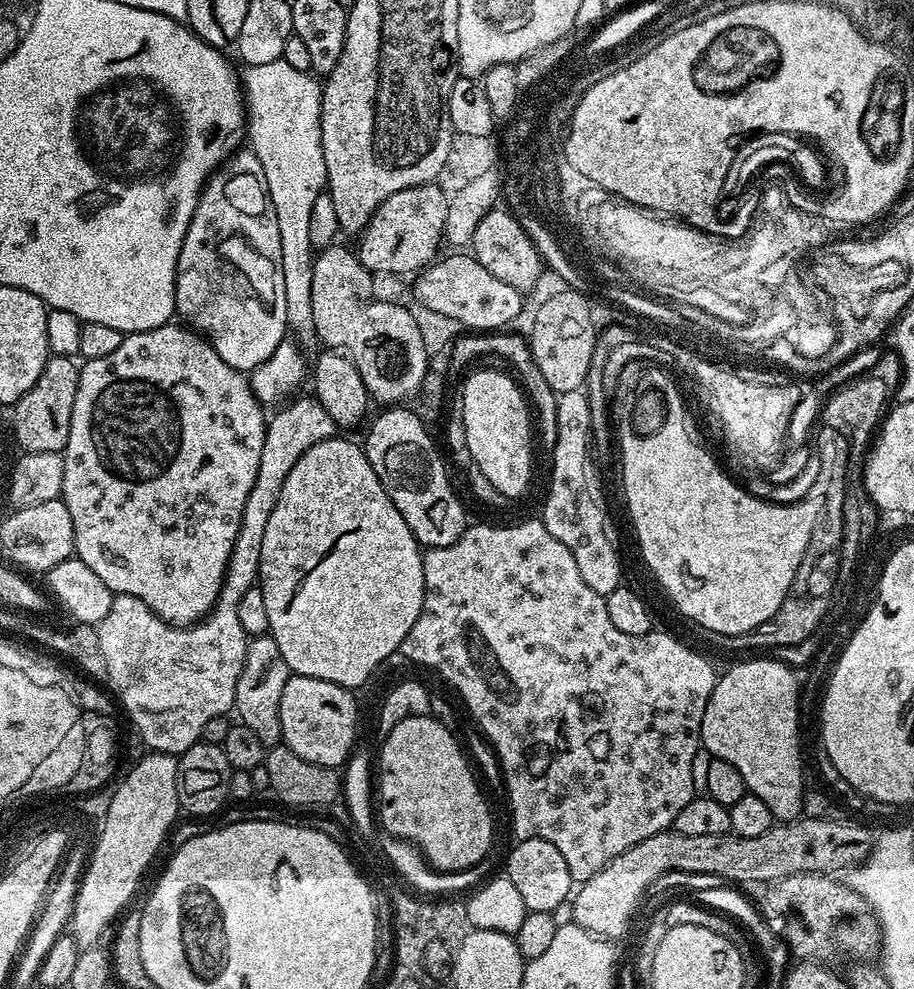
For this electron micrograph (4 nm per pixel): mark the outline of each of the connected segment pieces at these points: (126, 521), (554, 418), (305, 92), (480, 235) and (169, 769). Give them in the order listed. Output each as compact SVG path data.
M176 322L163 324L149 332L129 332L114 354L84 360L78 378L78 394L74 394L74 414L70 414L70 438L62 453L64 473L60 491L74 522L75 559L86 562L86 566L90 566L90 570L106 582L111 592L137 596L166 623L177 626L201 623L220 597L224 575L228 573L228 559L240 533L246 498L254 487L254 478L258 478L258 462L262 462L266 427L266 412L264 416L263 411L265 409L252 393L249 377L234 366L226 366L226 362L218 358L212 345L199 332Z
M496 330L491 334L464 334L452 344L448 352L448 372L452 376L464 378L473 370L484 369L494 372L505 372L510 379L520 385L525 397L534 409L535 419L538 421L538 444L544 450L550 450L558 438L558 414L556 413L557 393L550 386L546 386L546 378L542 378L542 370L538 370L538 362L534 362L532 348L527 339L512 330Z
M282 58L253 64L243 70L246 137L252 143L250 151L254 159L262 166L260 175L268 187L268 202L276 215L276 233L282 238L280 265L284 279L284 319L287 327L301 336L301 341L311 341L316 327L314 305L310 299L312 274L308 223L314 198L325 191L328 183L326 158L322 158L322 88L315 75L294 70L294 66Z
M504 206L491 208L478 222L470 241L470 252L479 264L486 266L486 270L494 274L494 278L502 278L506 286L514 286L521 294L528 294L539 282L540 271L545 271L546 268L526 230Z
M147 754L124 776L124 781L112 792L109 799L109 809L99 825L100 837L96 845L91 846L80 887L77 890L76 901L70 921L70 935L80 950L94 948L101 943L100 935L113 927L114 921L131 905L132 895L144 876L144 871L152 864L156 851L165 847L166 837L177 823L176 812L181 811L180 799L176 793L177 757L172 754Z

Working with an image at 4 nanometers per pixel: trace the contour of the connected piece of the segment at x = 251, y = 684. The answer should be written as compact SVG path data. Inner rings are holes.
M270 634L253 637L247 646L246 658L243 660L242 674L238 678L233 709L237 719L254 731L258 740L266 748L279 743L281 734L281 700L282 691L292 673L282 658L278 644Z

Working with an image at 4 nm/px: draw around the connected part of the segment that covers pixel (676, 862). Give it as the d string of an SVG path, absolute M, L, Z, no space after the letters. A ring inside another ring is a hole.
M797 818L791 822L776 822L766 834L758 834L758 838L742 838L725 834L720 830L714 830L710 834L691 835L678 834L674 830L665 830L630 846L618 858L614 858L598 874L594 874L588 880L583 881L575 889L571 897L573 906L573 924L582 926L586 931L594 933L595 936L602 936L605 940L613 942L619 941L618 938L628 928L628 923L632 920L632 915L636 912L636 907L640 904L640 899L644 896L644 891L651 889L660 876L668 872L689 872L690 874L712 874L717 875L723 882L731 882L736 886L742 884L764 884L775 882L793 876L799 872L818 872L821 874L840 874L845 870L851 870L857 864L863 864L872 850L874 836L867 827L858 830L858 838L848 840L846 844L838 844L838 848L832 848L832 836L800 836L804 834L802 828L808 826L808 819Z

